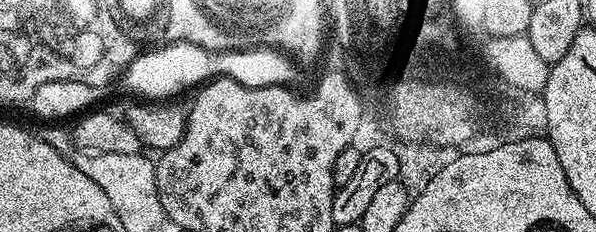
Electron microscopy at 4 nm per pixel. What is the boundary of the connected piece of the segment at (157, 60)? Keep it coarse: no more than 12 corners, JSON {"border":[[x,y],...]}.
{"border":[[187,43],[142,51],[123,73],[137,98],[165,102],[219,76],[296,85],[275,48],[212,52]]}

